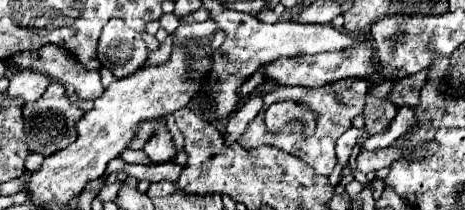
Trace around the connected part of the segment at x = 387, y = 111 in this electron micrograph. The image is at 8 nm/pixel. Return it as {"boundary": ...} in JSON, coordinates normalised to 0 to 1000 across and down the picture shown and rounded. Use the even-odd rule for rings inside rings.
{"boundary":[[[794,448],[789,495],[781,514],[789,648],[806,648],[806,638],[828,629],[837,610],[837,590],[845,581],[849,543],[854,543],[854,514],[837,476],[819,476],[819,467]]]}

